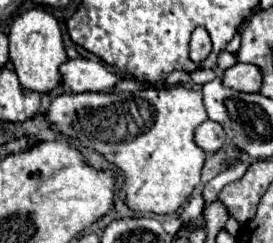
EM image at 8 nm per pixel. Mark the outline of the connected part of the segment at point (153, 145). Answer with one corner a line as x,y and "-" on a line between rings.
170,87
168,91
162,91
162,89
144,89
144,91
136,91
136,93
80,93
80,95
72,93
72,95
60,95
60,97
52,99
50,113
48,113
48,121
52,123
52,127
56,127
64,137
78,137
86,147
102,153
110,163
114,163
118,169
124,171
124,177
126,177
126,203
128,203
130,209
134,209
134,211
148,211
148,213
160,213
160,215
178,211
178,207
190,197
192,189
200,183
200,171
202,171
202,165
206,161
206,153
196,145
194,131
206,119
208,119
208,115
206,115
200,91
184,89
184,87

